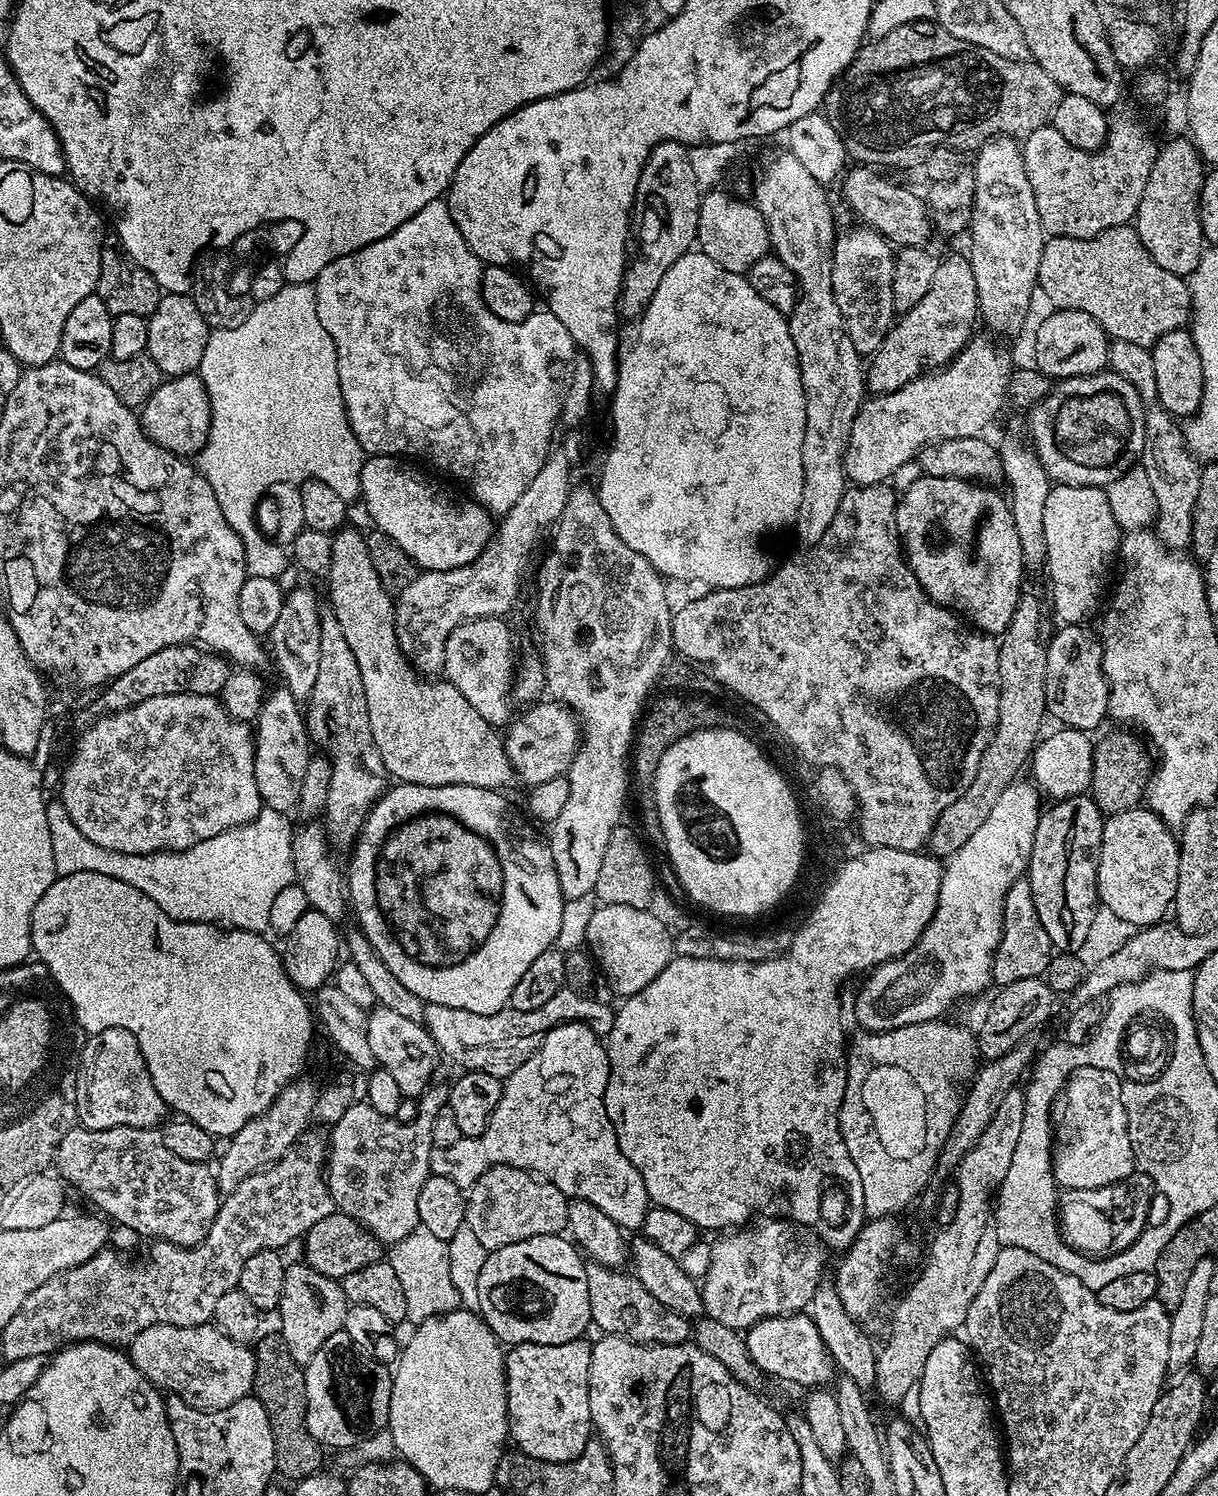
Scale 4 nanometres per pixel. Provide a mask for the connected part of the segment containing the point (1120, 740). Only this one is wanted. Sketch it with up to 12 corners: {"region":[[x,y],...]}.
{"region":[[1117,729],[1092,751],[1088,792],[1106,816],[1139,807],[1154,771]]}

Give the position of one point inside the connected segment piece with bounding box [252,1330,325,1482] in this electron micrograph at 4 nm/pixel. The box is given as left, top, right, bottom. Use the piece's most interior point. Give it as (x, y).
(279, 1383)

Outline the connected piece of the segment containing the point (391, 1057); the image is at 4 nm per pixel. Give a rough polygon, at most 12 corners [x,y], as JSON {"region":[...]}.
{"region":[[376,1006],[365,1036],[401,1097],[433,1083],[442,1053],[421,1021]]}

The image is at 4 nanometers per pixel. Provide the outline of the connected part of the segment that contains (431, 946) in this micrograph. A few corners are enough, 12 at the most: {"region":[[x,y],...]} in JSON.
{"region":[[393,783],[346,868],[430,1004],[494,1014],[555,945],[547,843],[499,791]]}

